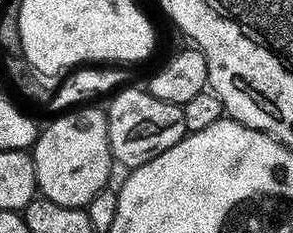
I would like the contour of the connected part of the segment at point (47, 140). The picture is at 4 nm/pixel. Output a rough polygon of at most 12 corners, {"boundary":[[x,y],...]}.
{"boundary":[[106,111],[58,113],[31,147],[40,197],[88,207],[115,170]]}

